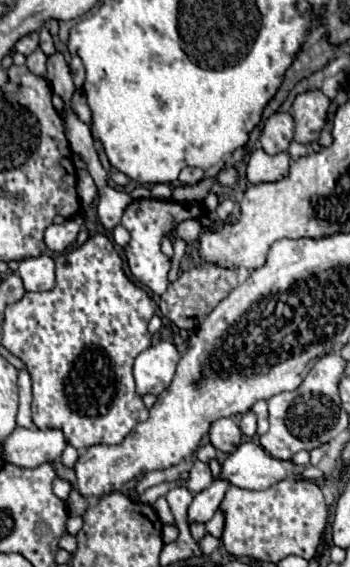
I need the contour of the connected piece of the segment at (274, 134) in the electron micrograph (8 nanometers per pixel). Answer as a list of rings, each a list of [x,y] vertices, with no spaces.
[[[276,112],[266,120],[260,142],[268,154],[278,154],[288,150],[292,136],[294,136],[294,118],[288,112]]]

